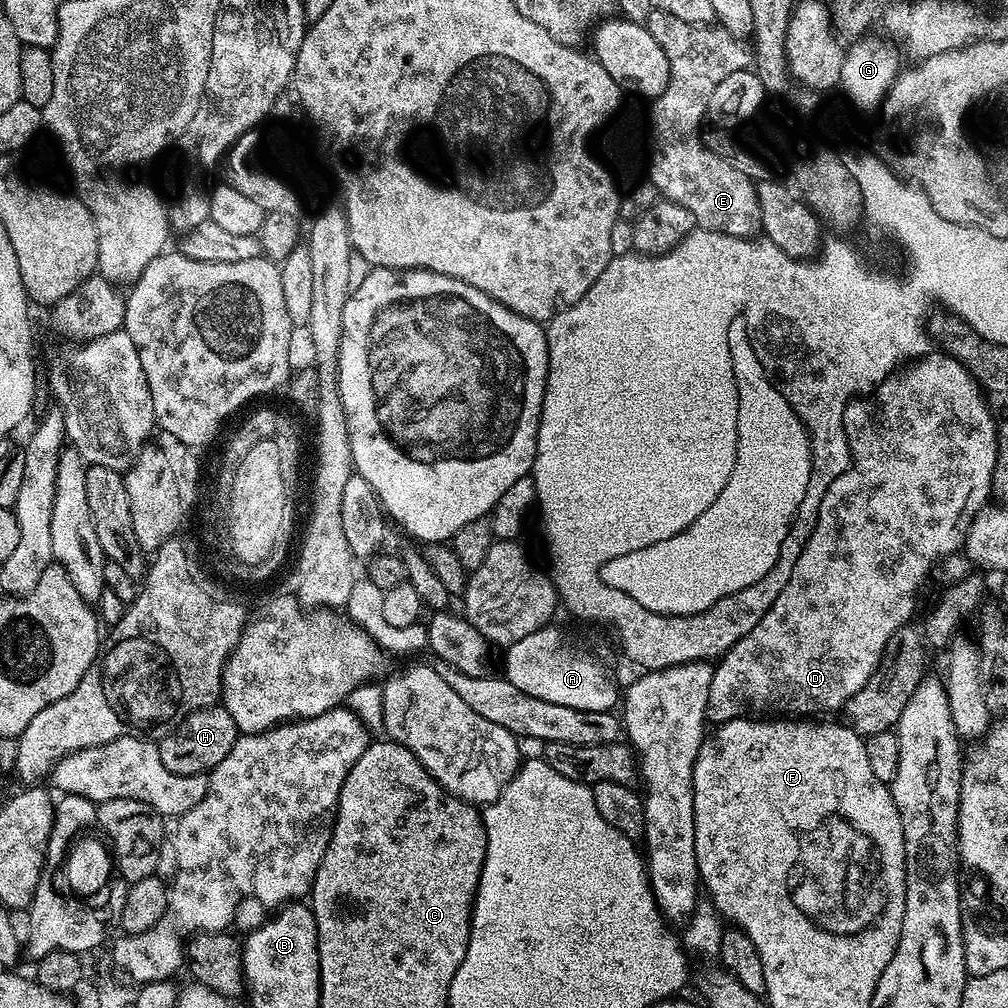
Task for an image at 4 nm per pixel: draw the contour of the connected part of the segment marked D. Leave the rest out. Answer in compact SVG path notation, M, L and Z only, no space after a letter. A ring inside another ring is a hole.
M932 350L927 356L913 359L905 368L908 368L905 372L900 370L887 376L871 394L853 398L844 407L844 433L852 451L852 463L841 476L834 478L834 482L830 482L830 486L824 492L824 497L820 500L823 512L821 512L812 543L808 544L804 556L799 557L799 567L796 567L792 583L776 602L771 615L768 615L764 623L756 628L752 636L746 634L719 657L710 682L707 711L707 715L711 719L713 716L716 722L739 720L751 717L753 714L787 714L792 718L812 718L820 714L816 712L839 713L845 702L854 694L858 694L858 690L874 674L874 670L884 659L884 651L890 638L911 621L908 619L911 618L916 604L914 596L916 591L923 586L924 579L931 574L932 567L939 560L946 559L951 552L959 553L963 549L968 527L971 526L977 512L989 503L993 495L992 475L996 469L996 455L1000 442L998 420L982 391L980 381L973 376L965 364L940 350Z

